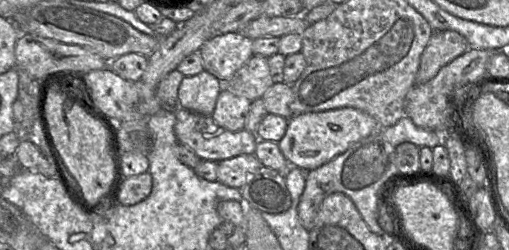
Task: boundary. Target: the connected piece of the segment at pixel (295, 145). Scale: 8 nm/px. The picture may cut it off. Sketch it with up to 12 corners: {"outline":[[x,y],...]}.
{"outline":[[345,107],[289,118],[278,146],[289,166],[314,170],[378,131]]}

